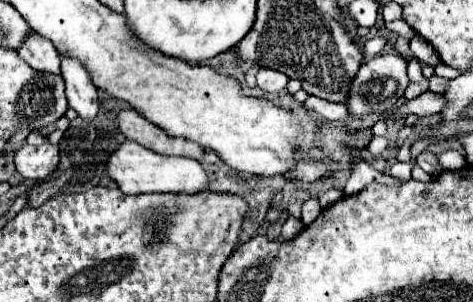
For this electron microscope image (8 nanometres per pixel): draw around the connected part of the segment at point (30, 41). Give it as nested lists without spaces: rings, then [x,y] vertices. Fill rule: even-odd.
[[[30,31],[22,39],[22,45],[16,51],[18,51],[20,59],[24,59],[34,69],[56,73],[56,75],[60,73],[60,55],[46,37]]]

